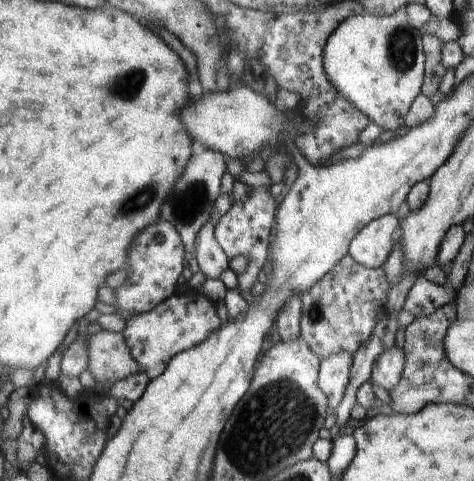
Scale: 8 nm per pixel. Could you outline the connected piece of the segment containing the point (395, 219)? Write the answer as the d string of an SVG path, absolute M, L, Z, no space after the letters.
M394 214L368 222L350 242L348 254L366 268L383 267L393 250L399 224L399 217Z

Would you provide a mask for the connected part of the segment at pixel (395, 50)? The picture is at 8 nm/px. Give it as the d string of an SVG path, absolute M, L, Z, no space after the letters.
M393 15L350 16L343 20L328 37L324 46L323 66L332 86L354 104L372 123L382 130L395 132L404 124L406 113L416 97L421 93L425 74L425 56L422 50L422 34L405 18Z

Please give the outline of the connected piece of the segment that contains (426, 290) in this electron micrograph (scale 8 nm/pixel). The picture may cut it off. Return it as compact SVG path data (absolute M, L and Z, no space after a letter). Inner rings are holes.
M424 274L418 277L408 292L403 309L410 312L415 319L430 316L455 298L455 290L449 283L440 285L428 281Z

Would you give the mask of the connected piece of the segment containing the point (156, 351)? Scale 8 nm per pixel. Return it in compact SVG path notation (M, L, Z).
M193 288L184 293L175 292L170 298L160 302L154 310L126 319L126 328L121 332L122 336L125 337L134 360L140 365L140 370L150 381L164 372L168 361L173 356L198 346L214 330L221 327L216 306L217 302Z

